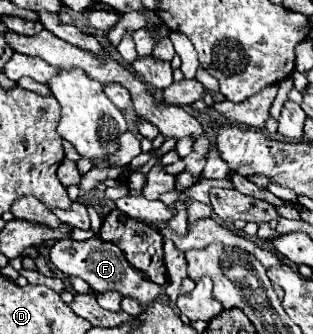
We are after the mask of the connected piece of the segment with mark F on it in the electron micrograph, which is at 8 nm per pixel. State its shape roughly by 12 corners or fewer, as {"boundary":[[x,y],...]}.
{"boundary":[[98,236],[58,240],[50,262],[94,292],[152,304],[162,292]]}

